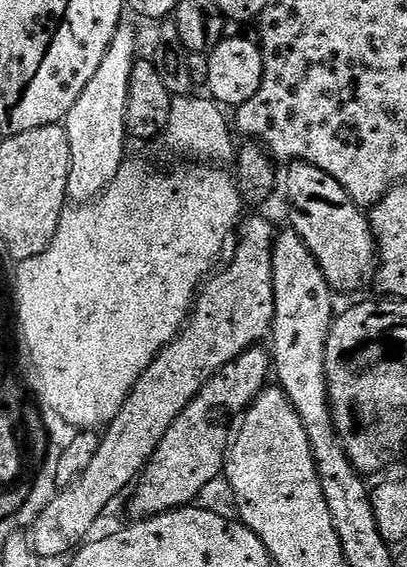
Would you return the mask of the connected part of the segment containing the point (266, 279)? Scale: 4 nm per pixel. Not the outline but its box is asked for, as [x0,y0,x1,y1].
[36,214,275,551]

